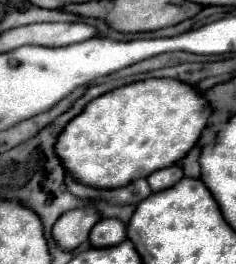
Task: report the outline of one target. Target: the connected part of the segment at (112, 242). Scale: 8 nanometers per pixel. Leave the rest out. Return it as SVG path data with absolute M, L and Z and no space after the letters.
M103 218L99 220L89 234L89 244L93 248L109 248L109 246L117 246L121 244L121 240L125 240L125 224L121 220L115 218Z

